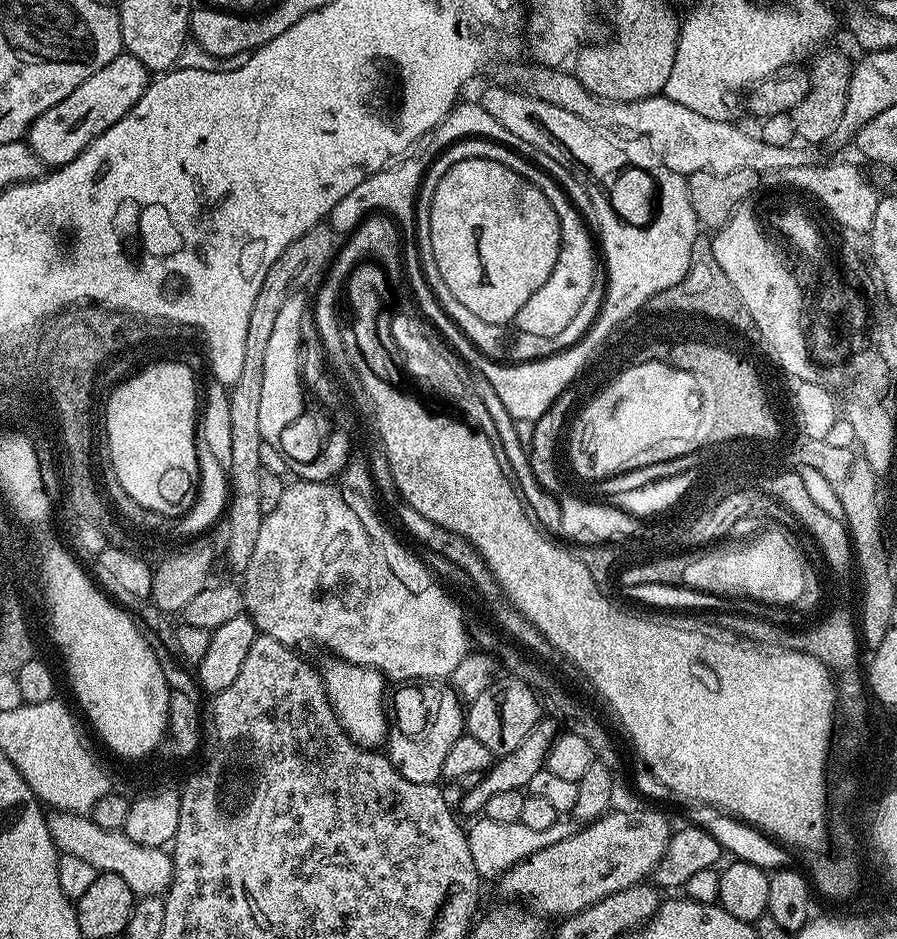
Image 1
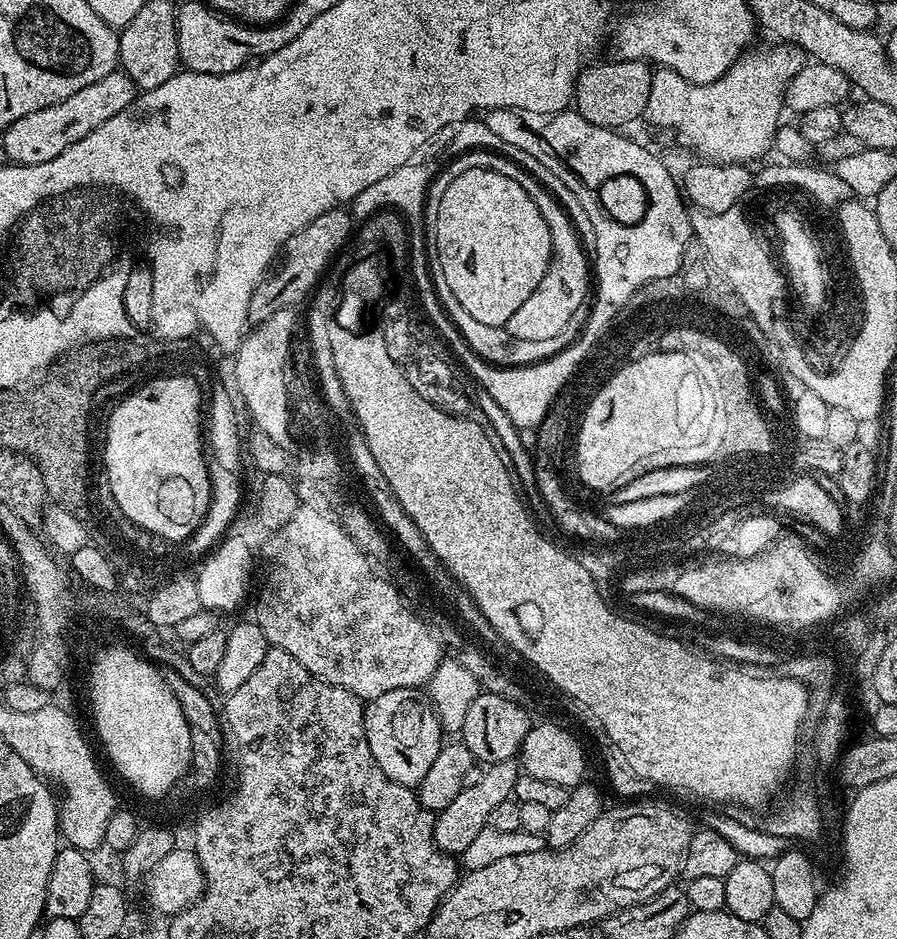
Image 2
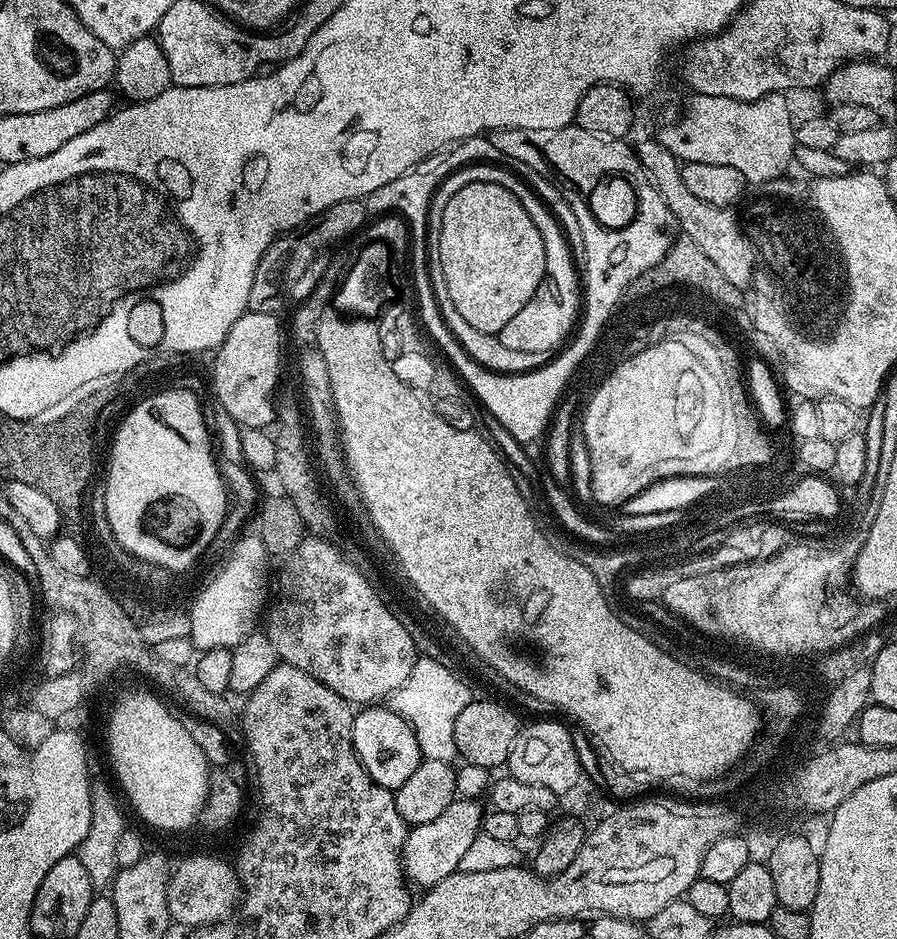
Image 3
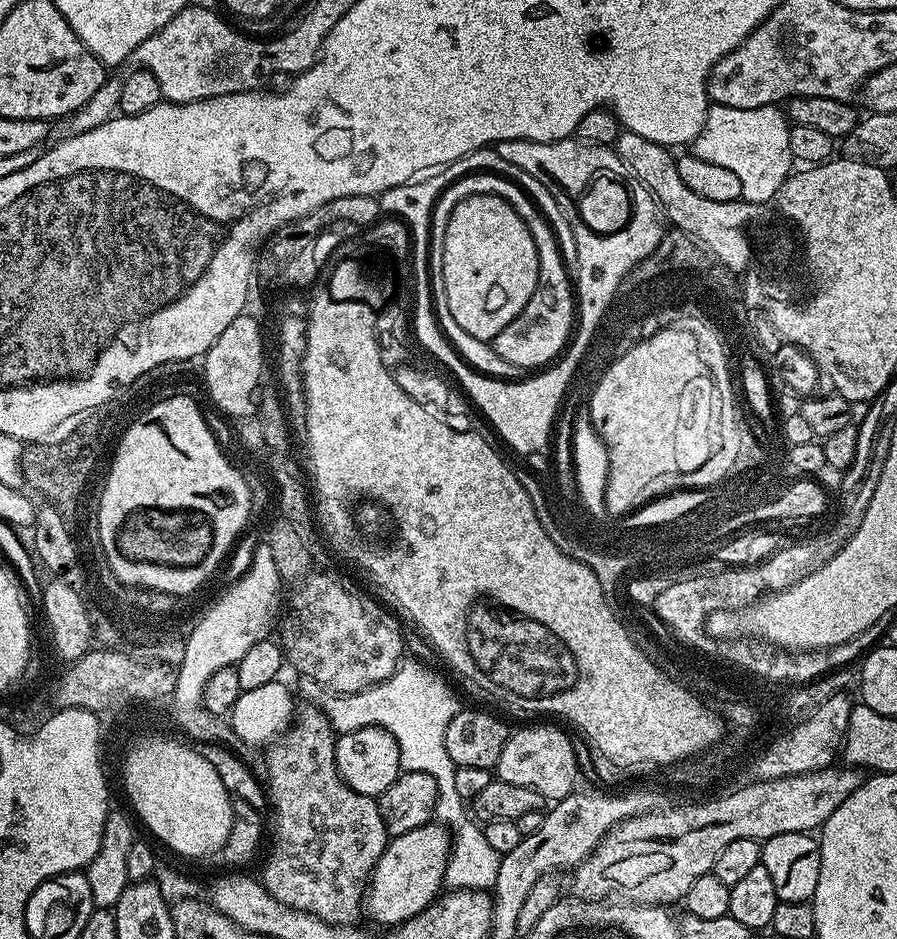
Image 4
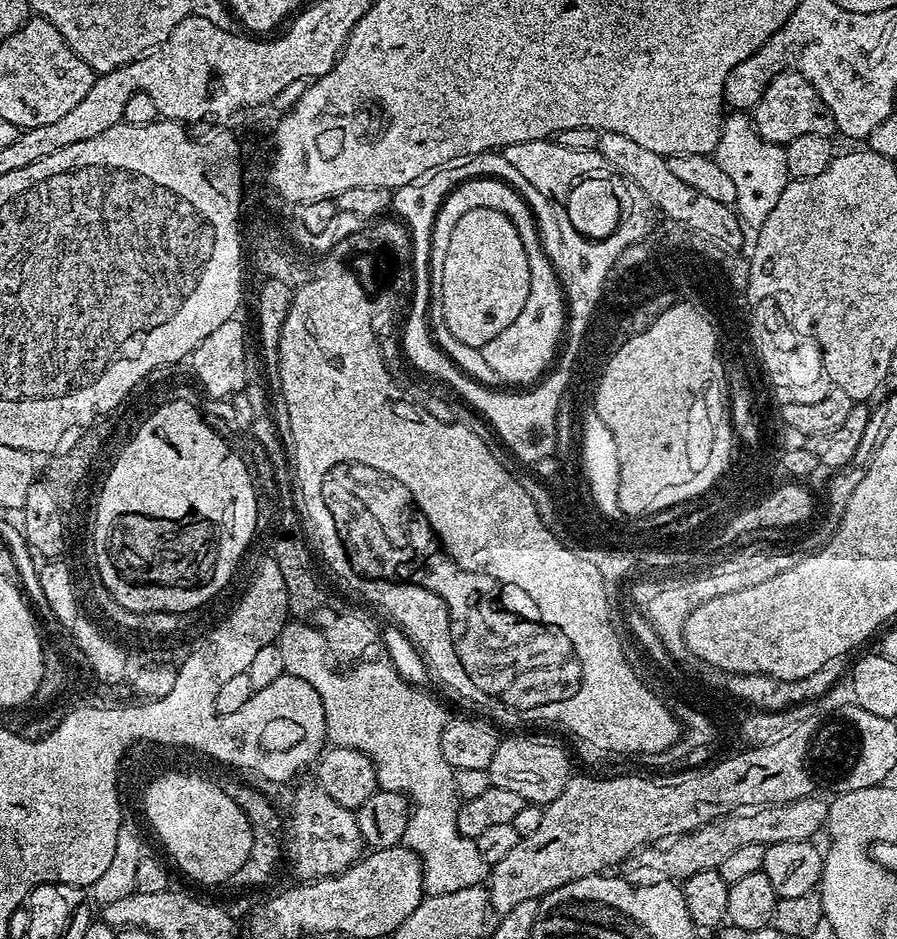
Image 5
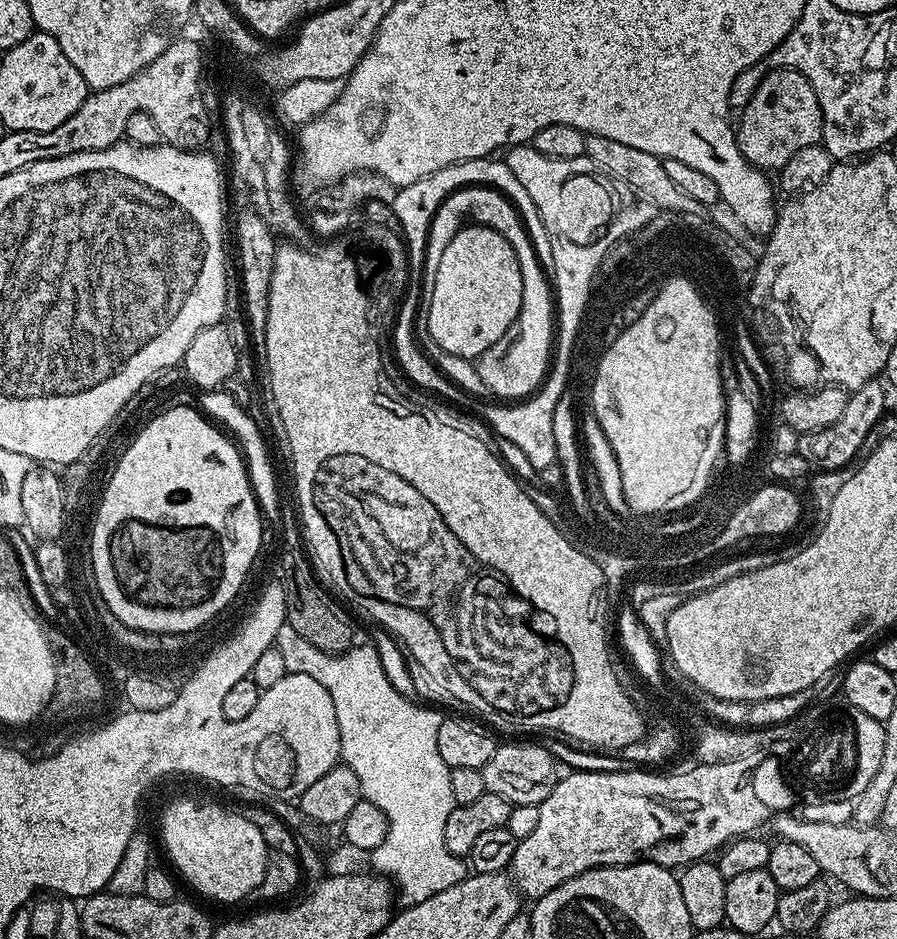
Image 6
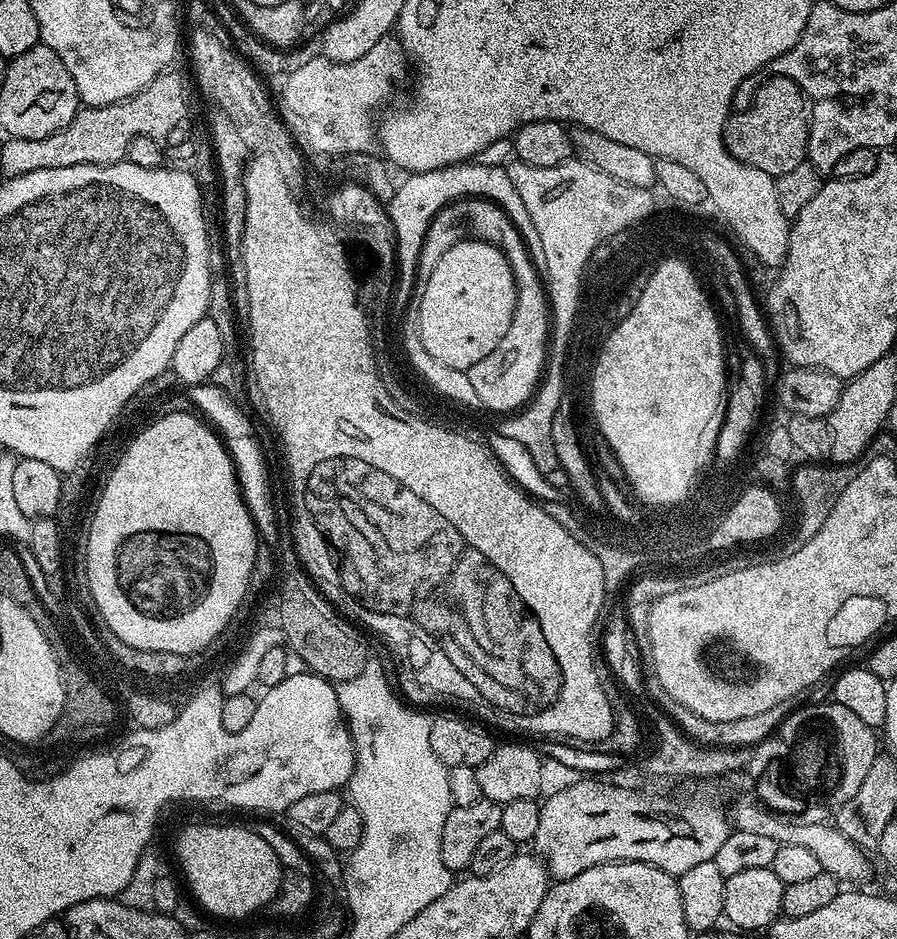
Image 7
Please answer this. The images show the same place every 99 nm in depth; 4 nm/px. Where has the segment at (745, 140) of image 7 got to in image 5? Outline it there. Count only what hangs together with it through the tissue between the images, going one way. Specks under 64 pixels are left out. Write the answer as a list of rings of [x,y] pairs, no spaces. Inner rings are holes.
[[[787,71],[774,77],[750,115],[752,123],[756,125],[756,133],[766,138],[766,142],[781,146],[794,142],[794,138],[801,134],[822,134],[829,138],[837,135],[834,114],[826,102],[822,102],[812,83],[797,72]]]

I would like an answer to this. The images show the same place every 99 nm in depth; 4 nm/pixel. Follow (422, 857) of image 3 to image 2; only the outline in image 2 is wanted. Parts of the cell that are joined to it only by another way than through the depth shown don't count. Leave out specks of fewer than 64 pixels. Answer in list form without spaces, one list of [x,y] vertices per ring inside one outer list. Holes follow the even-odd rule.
[[[515,759],[487,765],[483,771],[482,778],[474,786],[464,787],[458,798],[446,806],[446,810],[435,813],[434,842],[443,852],[463,854],[466,846],[470,846],[470,842],[474,842],[474,838],[478,838],[478,834],[488,827],[490,810],[495,810],[501,802],[513,799],[516,780],[522,774],[521,765]]]

